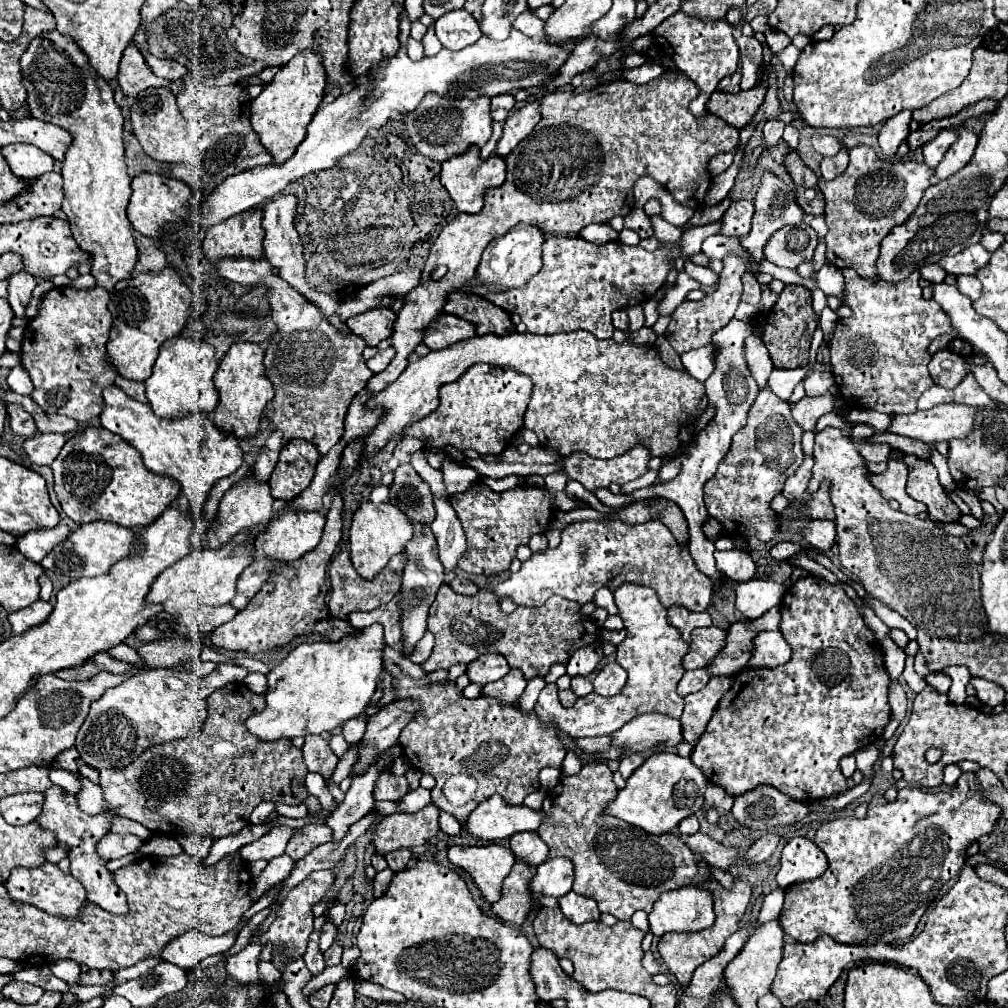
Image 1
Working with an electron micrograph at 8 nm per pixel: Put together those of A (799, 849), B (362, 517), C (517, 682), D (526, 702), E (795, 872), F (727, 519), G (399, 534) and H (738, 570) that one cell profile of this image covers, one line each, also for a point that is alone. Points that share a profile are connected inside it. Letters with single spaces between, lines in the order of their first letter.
A E
B G
C
D
F
H

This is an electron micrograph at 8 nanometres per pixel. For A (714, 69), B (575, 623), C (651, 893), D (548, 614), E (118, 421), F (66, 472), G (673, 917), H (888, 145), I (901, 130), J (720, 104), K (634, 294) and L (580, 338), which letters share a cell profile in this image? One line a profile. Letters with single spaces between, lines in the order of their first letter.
A
B D
C
E
F
G
H I
J
K
L

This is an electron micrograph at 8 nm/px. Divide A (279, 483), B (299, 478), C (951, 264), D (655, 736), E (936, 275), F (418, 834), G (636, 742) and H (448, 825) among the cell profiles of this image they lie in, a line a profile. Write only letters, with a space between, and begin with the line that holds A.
A B
C
D G
E
F
H

